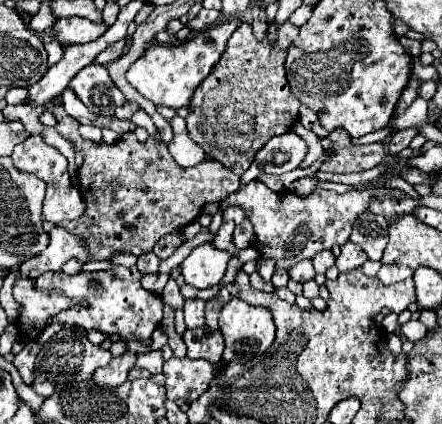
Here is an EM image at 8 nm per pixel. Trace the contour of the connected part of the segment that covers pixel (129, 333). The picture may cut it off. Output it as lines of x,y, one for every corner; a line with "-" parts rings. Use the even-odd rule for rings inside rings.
116,266
108,272
92,272
92,274
76,274
76,276
68,276
64,272
46,272
40,278
36,278
36,286
56,288
64,292
64,296
72,296
72,298
88,296
88,308
74,308
68,312
60,312
60,316
54,316
52,322
60,320
68,326
94,328
104,334
120,334
122,340
130,342
130,340
148,340
162,320
160,296
142,290
140,278
142,274
138,272
136,266
132,268

